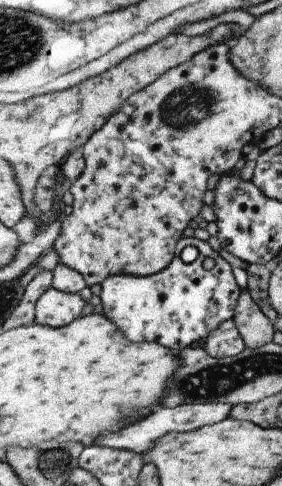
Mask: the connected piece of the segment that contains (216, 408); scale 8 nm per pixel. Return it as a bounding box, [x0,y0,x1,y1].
[94,401,232,454]

